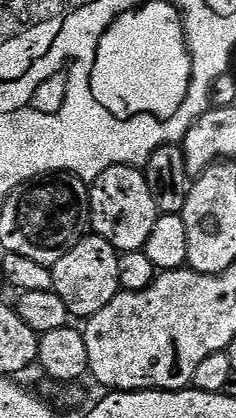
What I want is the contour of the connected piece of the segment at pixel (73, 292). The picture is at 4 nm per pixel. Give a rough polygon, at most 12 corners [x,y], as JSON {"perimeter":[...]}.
{"perimeter":[[104,237],[76,241],[53,266],[72,318],[119,294],[119,253]]}

